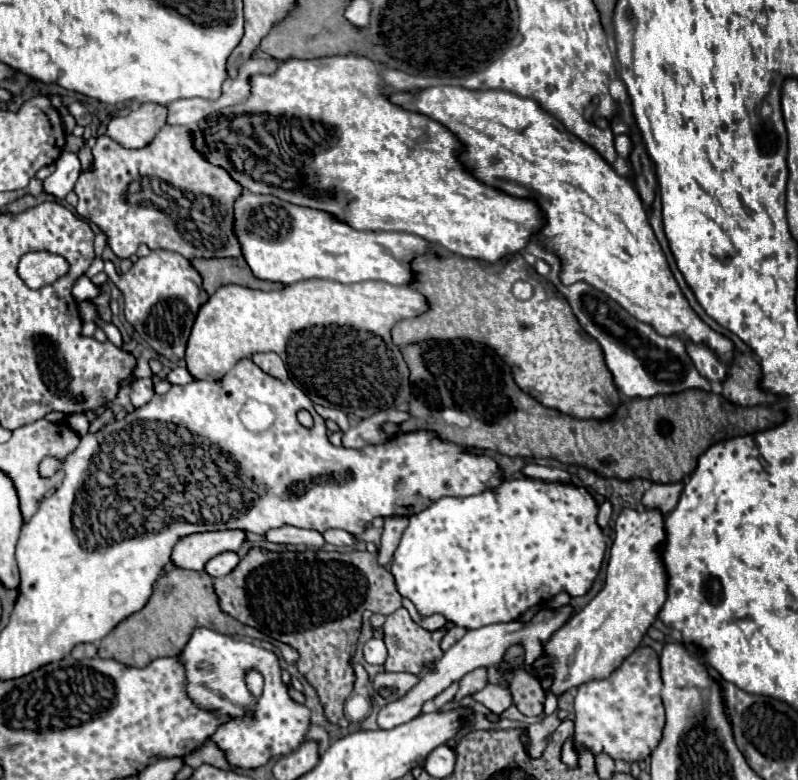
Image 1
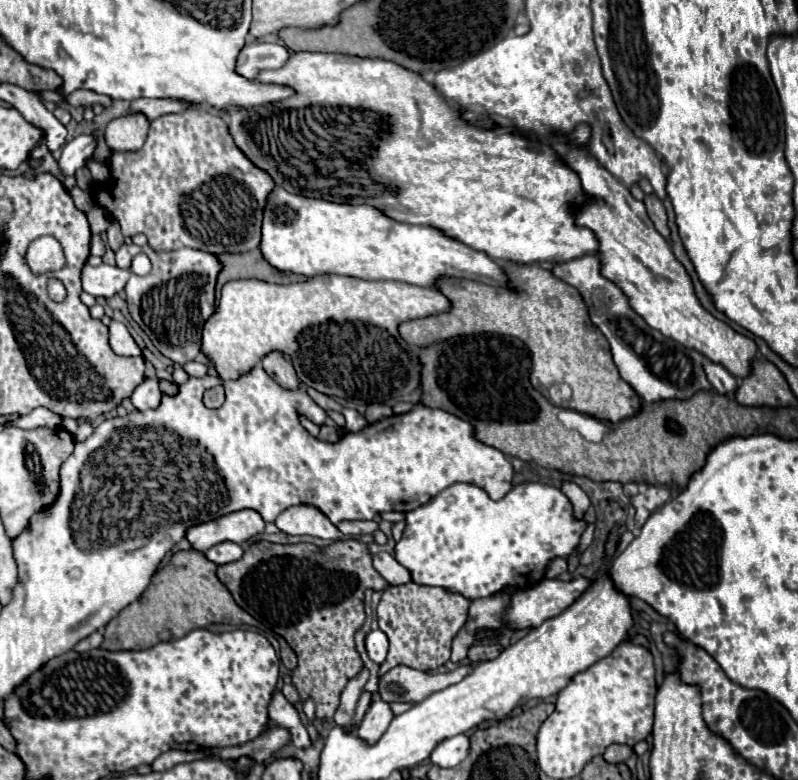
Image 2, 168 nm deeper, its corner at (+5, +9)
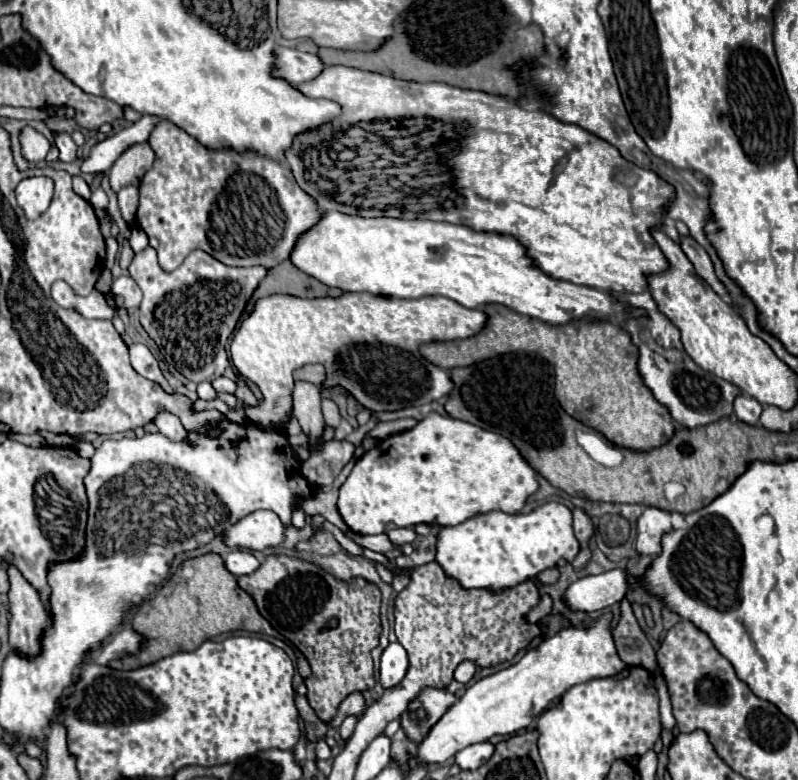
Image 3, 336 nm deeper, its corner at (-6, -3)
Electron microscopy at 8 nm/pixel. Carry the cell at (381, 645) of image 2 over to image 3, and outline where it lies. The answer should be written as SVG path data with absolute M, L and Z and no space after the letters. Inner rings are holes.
M389 643L381 655L381 685L395 687L407 673L407 653L399 643Z

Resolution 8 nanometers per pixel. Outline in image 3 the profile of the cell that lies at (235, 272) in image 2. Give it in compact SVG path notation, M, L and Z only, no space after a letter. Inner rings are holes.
M281 261L279 265L275 265L267 271L267 275L257 285L251 299L255 301L259 297L267 297L267 295L275 295L275 293L287 293L287 295L295 295L295 297L329 297L329 295L339 297L343 291L329 289L327 285L315 281L313 277L299 273L299 269L295 269L291 265L291 261Z

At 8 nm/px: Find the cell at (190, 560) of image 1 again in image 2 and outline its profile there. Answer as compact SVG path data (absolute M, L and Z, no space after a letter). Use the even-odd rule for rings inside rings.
M240 509L240 513L228 513L228 517L218 517L216 521L190 527L186 537L196 551L206 551L222 541L240 545L262 531L264 519L260 517L260 513L256 513L254 509Z

